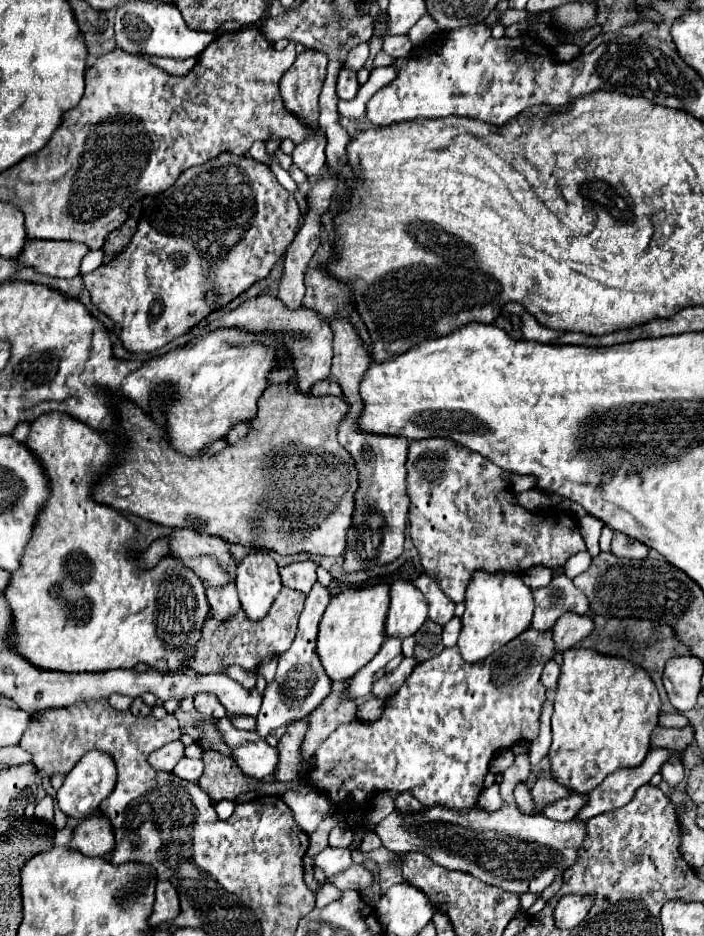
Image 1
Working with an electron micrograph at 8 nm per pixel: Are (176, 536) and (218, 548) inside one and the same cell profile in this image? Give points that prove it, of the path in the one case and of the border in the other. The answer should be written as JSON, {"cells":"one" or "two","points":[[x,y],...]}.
{"cells":"one","points":[[213,549]]}

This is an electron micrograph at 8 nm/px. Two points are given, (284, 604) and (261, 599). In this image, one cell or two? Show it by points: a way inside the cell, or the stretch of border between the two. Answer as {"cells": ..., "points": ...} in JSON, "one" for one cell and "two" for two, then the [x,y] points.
{"cells":"two","points":[[242,610],[249,618],[249,621],[261,621],[269,613],[277,595],[284,588]]}

